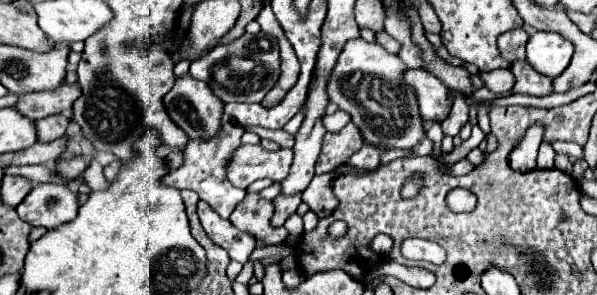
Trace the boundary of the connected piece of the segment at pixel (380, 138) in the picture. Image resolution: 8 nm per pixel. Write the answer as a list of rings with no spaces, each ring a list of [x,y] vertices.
[[[363,39],[347,41],[343,51],[339,53],[339,59],[333,67],[333,73],[329,75],[327,83],[327,95],[331,103],[337,103],[339,109],[351,113],[351,121],[363,129],[363,137],[367,143],[379,145],[383,149],[411,149],[415,143],[423,137],[423,123],[419,117],[415,93],[411,93],[411,87],[407,87],[401,81],[401,73],[405,71],[401,59],[397,55],[389,55],[379,43],[367,43]]]

